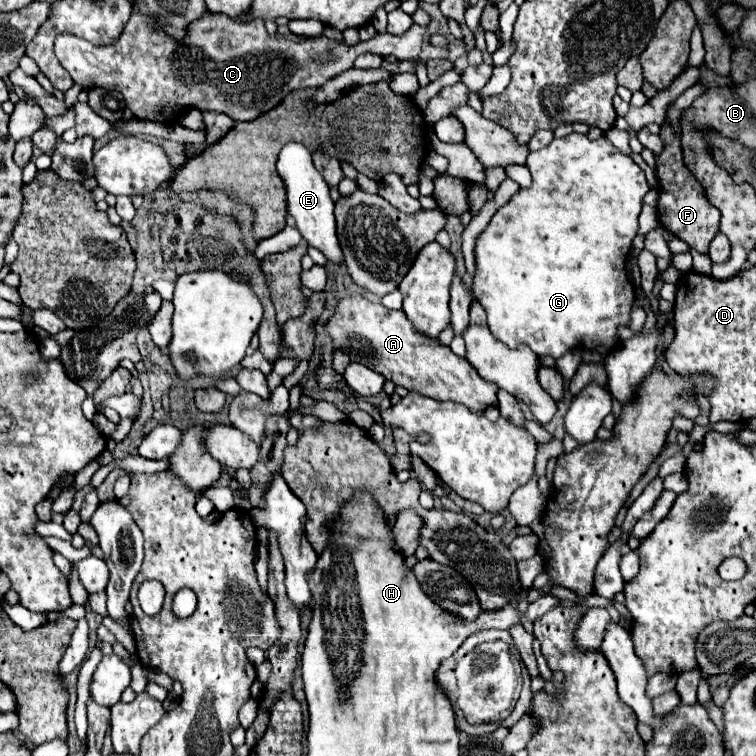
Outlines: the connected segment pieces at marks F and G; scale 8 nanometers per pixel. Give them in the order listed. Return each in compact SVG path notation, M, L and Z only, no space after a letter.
M696 84L690 86L678 100L674 100L668 108L668 116L660 128L660 140L664 142L664 150L656 154L656 176L660 182L660 198L658 198L658 220L660 224L680 240L684 240L690 248L698 250L700 254L708 254L708 246L718 234L720 226L720 210L716 210L710 200L706 198L706 192L700 184L700 180L694 176L694 172L686 166L682 156L682 144L680 144L680 118L686 108L692 106L692 100L704 92L704 86Z
M570 134L570 136L564 136L564 138L552 140L552 144L548 144L542 150L530 152L526 166L532 172L532 186L518 190L518 194L514 194L512 200L492 216L486 230L476 238L476 246L474 246L476 272L474 272L474 282L472 282L474 298L484 306L484 310L488 314L490 332L498 340L502 340L504 344L508 344L512 348L516 344L528 344L536 354L554 356L554 358L560 358L564 352L568 352L572 348L596 350L600 354L610 354L612 352L612 342L618 342L616 328L628 324L630 310L632 310L632 304L634 304L634 298L636 298L634 286L630 284L630 280L626 276L626 260L628 260L632 240L634 240L636 230L638 230L638 216L640 216L640 210L642 210L642 198L650 190L650 186L644 178L644 172L630 156L622 154L606 138L600 138L600 140L592 142L584 134Z

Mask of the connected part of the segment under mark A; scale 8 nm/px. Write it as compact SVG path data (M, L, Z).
M360 296L344 298L338 302L336 314L328 320L326 332L332 336L338 350L350 354L352 362L360 362L380 372L396 386L402 386L410 392L420 392L434 400L452 400L464 404L474 414L484 414L486 408L498 406L496 394L500 388L480 380L466 358L456 356L438 340L430 340L428 336L416 332L402 310L386 310L382 304L374 304Z

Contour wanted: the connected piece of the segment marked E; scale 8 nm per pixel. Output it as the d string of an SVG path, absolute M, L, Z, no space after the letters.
M290 142L282 148L278 158L278 172L286 184L288 192L288 212L296 218L296 228L302 238L318 248L330 262L344 264L344 254L340 242L336 238L336 220L334 220L334 202L330 198L330 188L324 184L322 176L316 172L312 164L312 154L298 142Z

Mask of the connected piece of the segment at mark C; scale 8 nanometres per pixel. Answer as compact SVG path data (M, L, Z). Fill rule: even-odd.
M134 10L122 36L114 44L94 46L64 34L56 38L54 50L74 84L118 90L126 100L126 108L130 108L138 120L162 120L164 110L178 114L186 108L198 108L204 112L222 112L234 122L250 122L276 108L288 92L296 88L320 88L350 70L360 54L394 54L398 60L418 60L426 34L424 26L414 24L400 36L384 32L348 46L326 36L270 36L264 28L264 20L240 24L224 14L212 12L194 20L182 40L174 40L152 26L154 22L148 16Z

